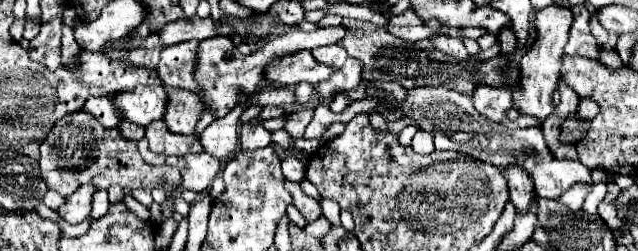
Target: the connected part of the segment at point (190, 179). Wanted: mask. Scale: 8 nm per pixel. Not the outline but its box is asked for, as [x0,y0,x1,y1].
[167,154,221,198]

